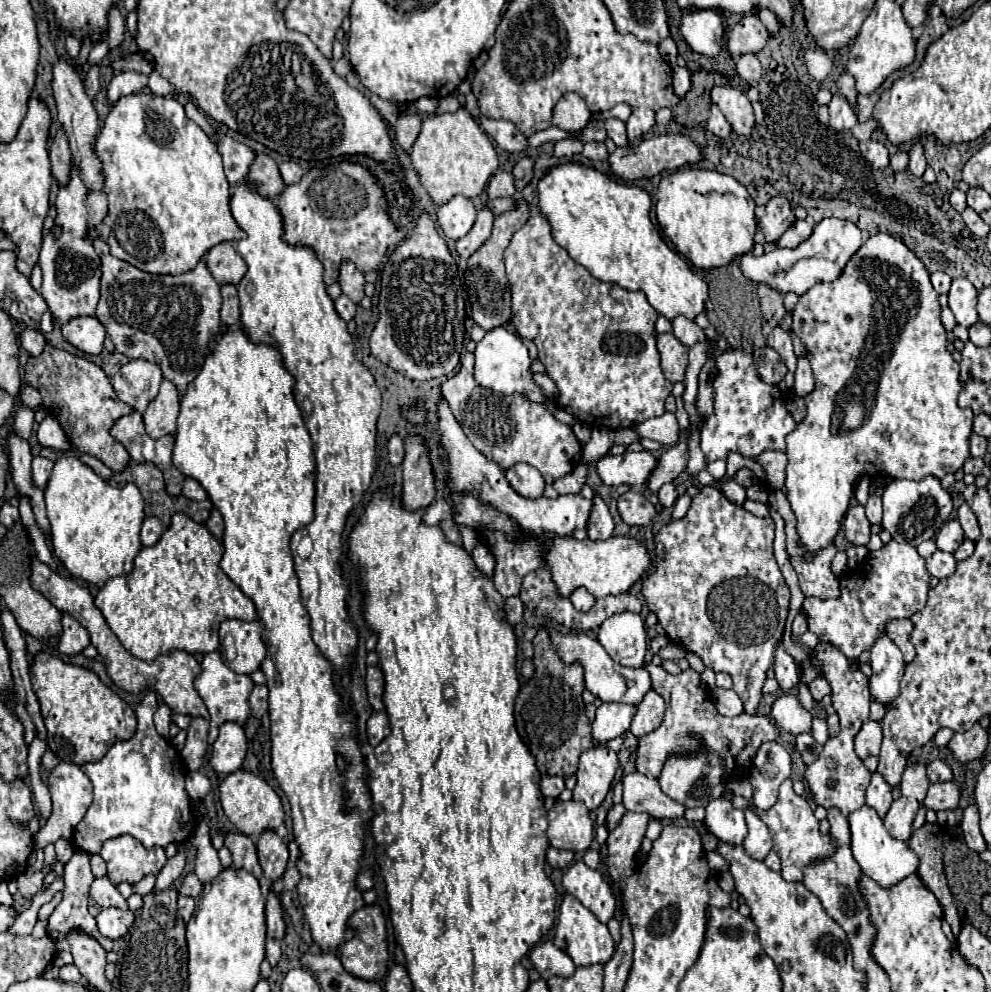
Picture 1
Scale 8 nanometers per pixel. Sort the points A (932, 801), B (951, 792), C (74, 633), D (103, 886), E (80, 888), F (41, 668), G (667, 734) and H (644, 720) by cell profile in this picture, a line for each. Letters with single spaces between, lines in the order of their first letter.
A B
C
D
E
F
G
H

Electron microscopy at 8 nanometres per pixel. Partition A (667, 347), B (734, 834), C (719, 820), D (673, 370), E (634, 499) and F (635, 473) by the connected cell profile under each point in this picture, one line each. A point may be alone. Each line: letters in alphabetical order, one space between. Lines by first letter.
A D
B C
E
F

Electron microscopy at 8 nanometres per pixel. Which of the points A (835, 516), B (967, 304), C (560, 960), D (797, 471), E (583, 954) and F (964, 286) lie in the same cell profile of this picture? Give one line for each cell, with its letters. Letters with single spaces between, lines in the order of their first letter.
A D
B F
C
E

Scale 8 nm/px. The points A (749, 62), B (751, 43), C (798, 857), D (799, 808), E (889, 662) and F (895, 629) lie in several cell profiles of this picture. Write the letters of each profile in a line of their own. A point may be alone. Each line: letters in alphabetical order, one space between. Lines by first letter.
A
B
C D
E
F

